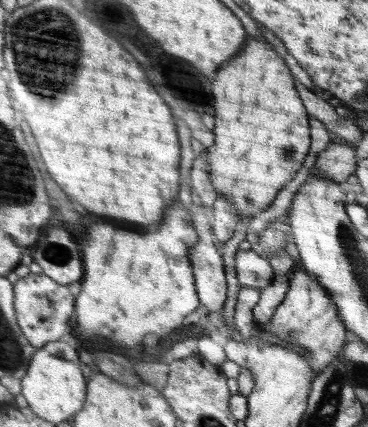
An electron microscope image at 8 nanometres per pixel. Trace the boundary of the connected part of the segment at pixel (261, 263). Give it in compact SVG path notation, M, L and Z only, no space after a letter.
M252 249L235 254L237 280L242 286L261 291L271 285L274 271L267 258L257 255Z

